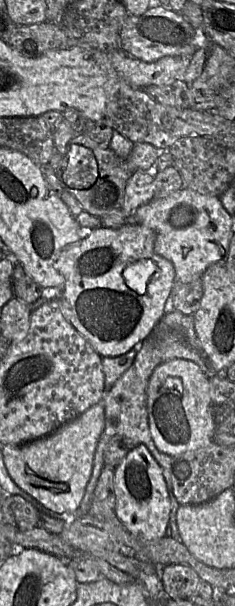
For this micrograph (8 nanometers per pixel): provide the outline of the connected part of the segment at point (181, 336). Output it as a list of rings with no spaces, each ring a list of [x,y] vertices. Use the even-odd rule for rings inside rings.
[[[172,310],[165,314],[150,337],[139,345],[136,358],[131,367],[116,381],[109,391],[105,392],[102,398],[105,408],[105,427],[97,444],[91,478],[87,484],[79,509],[75,512],[76,517],[82,515],[89,503],[91,494],[93,495],[94,485],[102,465],[102,457],[104,457],[105,449],[110,441],[109,438],[115,435],[122,435],[129,439],[133,443],[133,446],[139,444],[145,445],[161,466],[171,502],[169,518],[171,537],[180,541],[176,521],[178,501],[174,496],[172,487],[172,457],[157,449],[151,436],[147,411],[147,386],[154,369],[162,362],[175,358],[191,360],[197,363],[210,379],[214,376],[213,372],[215,370],[202,352],[201,343],[195,330],[194,316]]]

